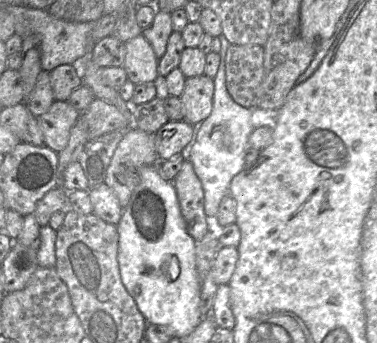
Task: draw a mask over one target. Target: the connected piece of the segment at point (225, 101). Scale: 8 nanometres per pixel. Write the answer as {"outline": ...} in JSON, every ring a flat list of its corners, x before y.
{"outline":[[221,34,220,65,214,79,213,108,210,115,197,127,194,140,186,152,186,160,193,165,194,172,199,178,204,197,204,212,214,220,221,200,229,195,232,178,245,167,245,152,249,146,249,137,254,126,252,124,253,109,236,103,226,87,225,66,226,53,230,46,226,37]]}

